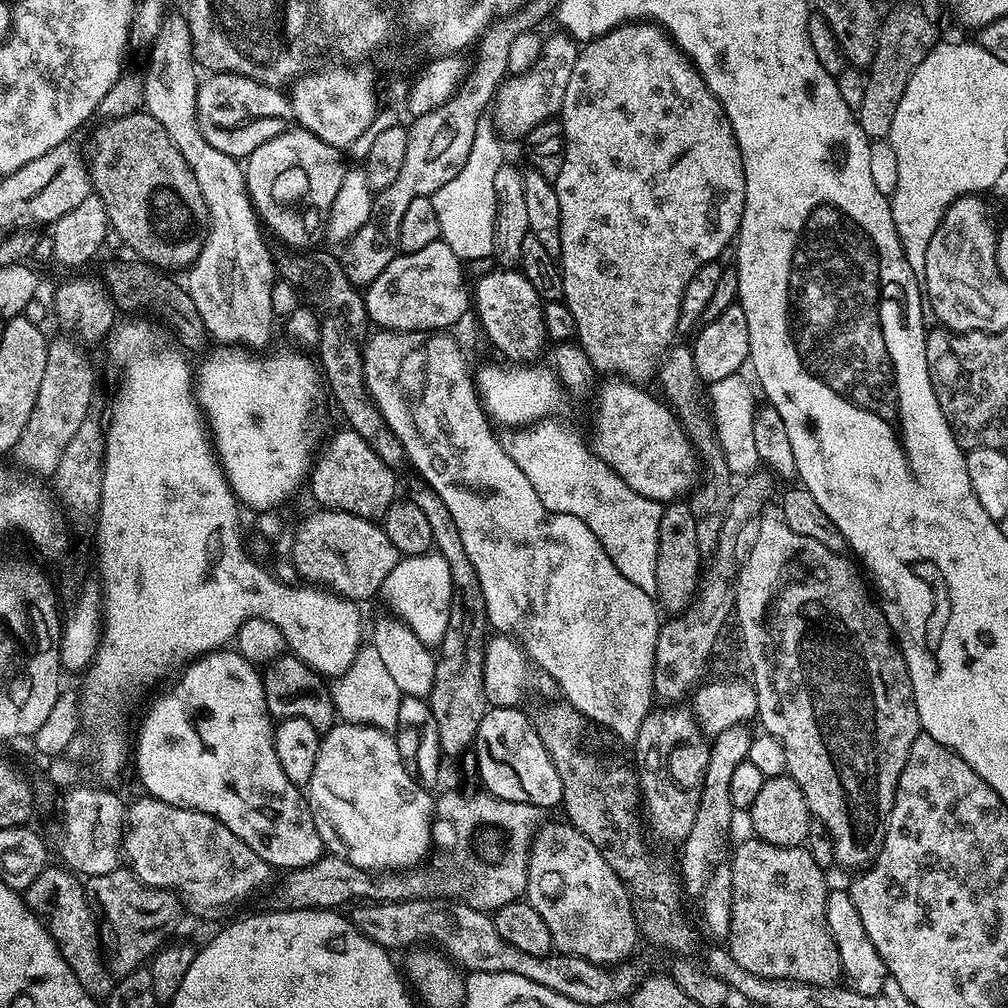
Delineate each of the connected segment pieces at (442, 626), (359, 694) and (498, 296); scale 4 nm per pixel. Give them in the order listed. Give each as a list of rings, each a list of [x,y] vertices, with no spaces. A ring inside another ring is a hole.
[[[427,552],[403,557],[398,566],[387,575],[381,593],[390,594],[390,604],[394,608],[392,610],[414,629],[424,644],[434,648],[445,637],[453,590],[449,563],[440,553]]]
[[[371,646],[361,647],[354,662],[331,685],[330,691],[332,704],[341,721],[349,724],[368,724],[383,732],[395,733],[398,726],[398,706],[402,699],[402,693],[382,663],[378,650],[374,650]]]
[[[519,270],[488,272],[474,284],[474,312],[480,315],[480,324],[488,340],[501,352],[501,357],[512,362],[532,362],[546,344],[544,310],[540,295]]]

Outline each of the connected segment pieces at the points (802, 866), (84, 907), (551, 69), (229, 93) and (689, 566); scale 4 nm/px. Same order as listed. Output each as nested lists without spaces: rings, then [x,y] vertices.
[[[749,838],[744,840],[740,845],[735,845],[734,851],[730,856],[730,864],[732,860],[732,872],[730,879],[733,888],[733,908],[732,921],[730,922],[730,932],[726,939],[727,945],[730,947],[732,956],[739,965],[744,966],[750,974],[756,974],[774,979],[797,980],[804,984],[813,985],[835,985],[841,979],[840,959],[838,958],[838,948],[834,942],[834,938],[830,934],[830,930],[826,926],[826,898],[830,891],[830,885],[824,881],[824,872],[816,865],[816,860],[807,852],[807,847],[799,848],[783,848],[782,846],[774,846],[767,844],[765,840]]]
[[[46,866],[42,874],[38,874],[38,878],[34,878],[34,882],[30,882],[30,886],[24,889],[22,895],[30,911],[43,919],[62,958],[66,958],[70,970],[74,970],[74,978],[82,982],[90,995],[107,997],[112,990],[114,977],[108,971],[104,954],[100,950],[100,926],[92,905],[88,903],[83,883],[63,867]]]
[[[567,34],[559,35],[550,38],[548,36],[543,41],[542,55],[532,70],[525,74],[513,75],[503,83],[496,100],[496,116],[494,115],[495,123],[503,131],[505,128],[508,132],[526,134],[543,120],[553,119],[559,113],[578,51],[577,41]]]
[[[220,72],[207,79],[196,92],[196,117],[206,142],[210,142],[214,150],[227,156],[246,158],[258,150],[262,142],[270,142],[270,138],[278,138],[289,131],[292,106],[281,89],[270,88],[233,72]]]
[[[687,502],[664,504],[662,522],[658,526],[658,562],[656,563],[655,599],[661,609],[669,608],[672,614],[688,607],[698,591],[702,575],[702,553],[698,546],[696,519]]]

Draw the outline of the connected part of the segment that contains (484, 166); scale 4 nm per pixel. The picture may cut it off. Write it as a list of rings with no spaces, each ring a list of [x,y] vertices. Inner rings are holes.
[[[481,118],[477,122],[477,129],[474,130],[473,145],[470,146],[469,157],[466,158],[462,170],[458,170],[458,174],[454,174],[454,178],[450,178],[450,182],[446,182],[446,186],[442,186],[432,195],[434,211],[438,213],[440,239],[446,242],[446,246],[450,246],[450,250],[454,250],[454,254],[462,262],[484,260],[487,256],[491,257],[493,255],[494,222],[496,221],[494,177],[497,176],[498,170],[506,162],[504,148],[500,145],[496,132],[498,133],[497,125],[491,119]]]

